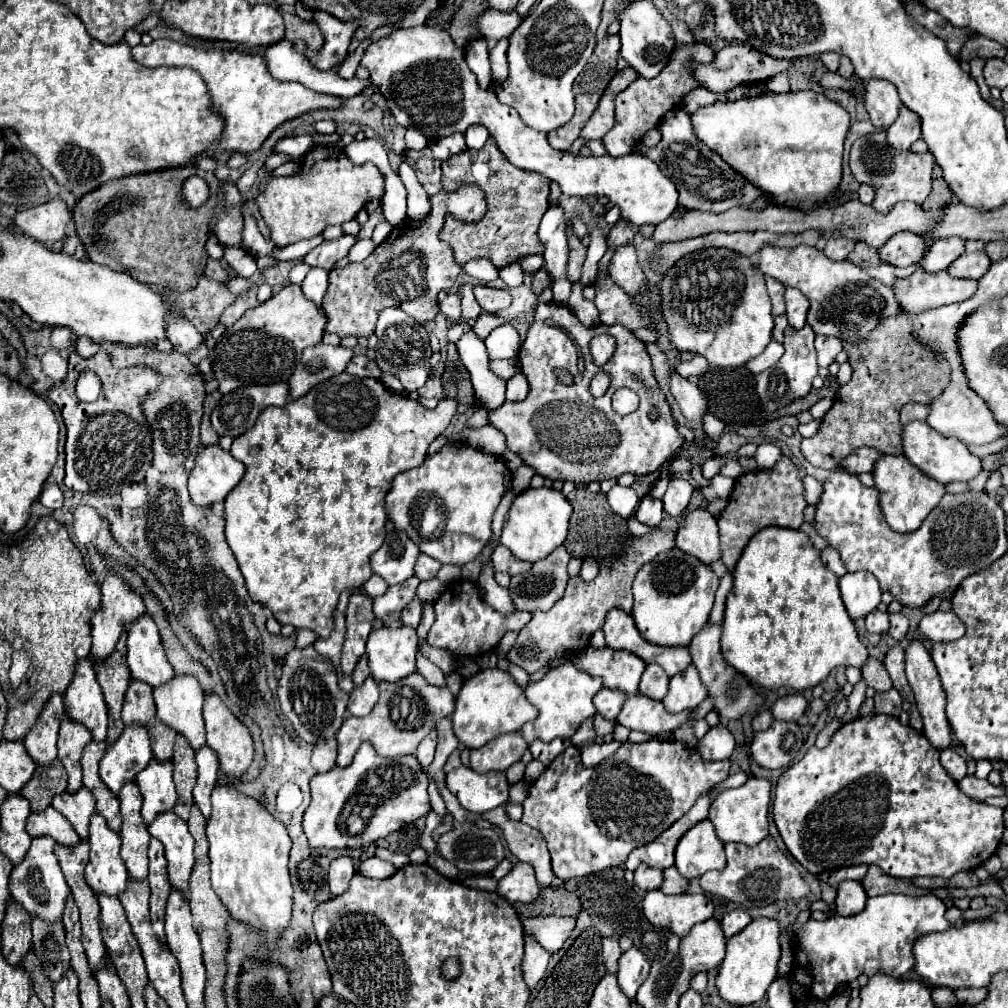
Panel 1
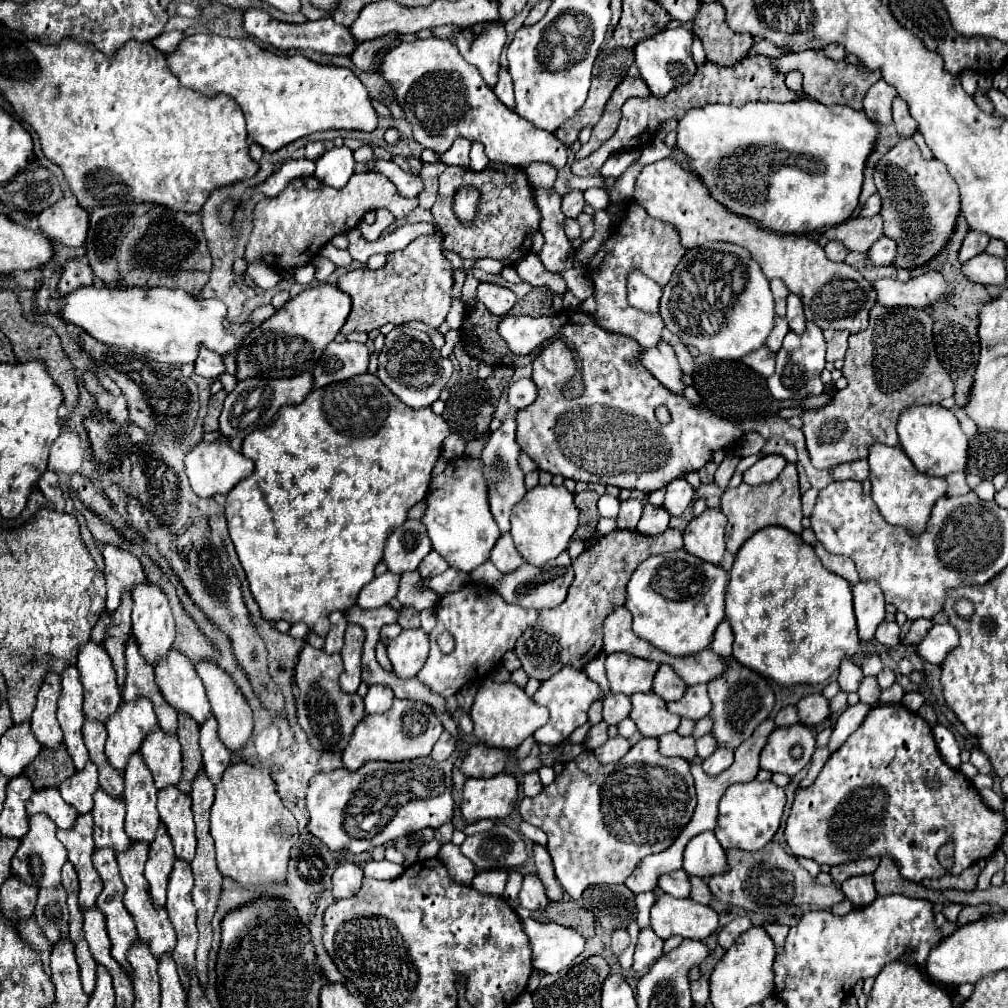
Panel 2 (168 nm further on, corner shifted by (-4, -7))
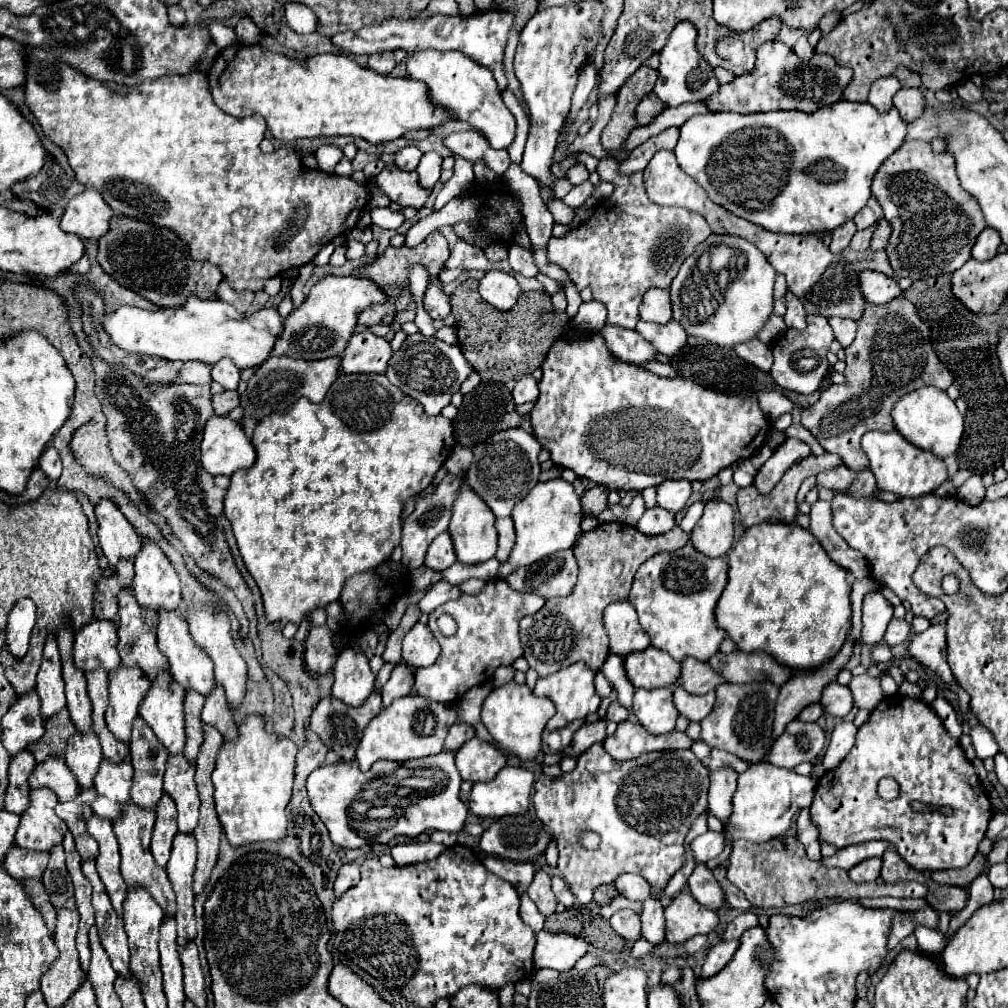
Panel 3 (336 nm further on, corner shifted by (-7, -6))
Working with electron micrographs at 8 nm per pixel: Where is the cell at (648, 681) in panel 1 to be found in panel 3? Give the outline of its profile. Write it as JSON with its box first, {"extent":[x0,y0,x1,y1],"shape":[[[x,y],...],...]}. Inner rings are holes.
{"extent":[676,658,726,694],"shape":[[[686,658],[682,662],[682,676],[676,686],[682,686],[690,694],[706,694],[718,684],[726,684],[726,680],[718,676],[708,662],[700,662],[696,658]]]}

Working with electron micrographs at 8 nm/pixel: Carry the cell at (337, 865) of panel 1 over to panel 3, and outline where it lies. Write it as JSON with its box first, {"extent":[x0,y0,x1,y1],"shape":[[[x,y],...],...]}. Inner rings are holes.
{"extent":[334,864,360,896],"shape":[[[344,864],[338,872],[338,878],[334,882],[334,892],[336,896],[342,896],[348,888],[356,886],[360,880],[360,866],[358,864]]]}

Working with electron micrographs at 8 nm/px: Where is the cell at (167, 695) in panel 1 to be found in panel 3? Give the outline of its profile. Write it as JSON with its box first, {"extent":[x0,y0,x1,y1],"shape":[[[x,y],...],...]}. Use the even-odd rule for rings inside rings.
{"extent":[156,610,214,696],"shape":[[[158,610],[158,628],[156,628],[156,636],[158,636],[158,648],[162,650],[162,654],[168,658],[170,664],[170,672],[174,676],[174,680],[182,686],[182,688],[194,688],[196,692],[200,692],[202,696],[210,694],[212,686],[214,686],[214,670],[212,670],[212,662],[210,656],[200,650],[200,646],[190,638],[190,630],[186,626],[186,620],[176,612],[176,610]]]}

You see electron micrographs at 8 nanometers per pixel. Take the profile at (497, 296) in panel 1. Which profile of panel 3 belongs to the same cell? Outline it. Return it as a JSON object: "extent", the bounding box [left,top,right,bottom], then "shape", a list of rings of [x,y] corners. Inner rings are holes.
{"extent":[480,270,520,310],"shape":[[[488,270],[480,278],[480,296],[498,310],[510,310],[518,302],[520,286],[508,272]]]}

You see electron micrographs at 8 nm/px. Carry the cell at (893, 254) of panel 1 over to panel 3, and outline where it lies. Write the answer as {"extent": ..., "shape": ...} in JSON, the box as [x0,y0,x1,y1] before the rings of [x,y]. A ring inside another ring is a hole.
{"extent":[870,218,890,250],"shape":[[[880,218],[880,220],[876,222],[876,230],[874,230],[874,234],[872,234],[870,248],[872,248],[872,250],[884,250],[886,244],[888,244],[888,238],[890,238],[890,224],[888,224],[884,218]]]}

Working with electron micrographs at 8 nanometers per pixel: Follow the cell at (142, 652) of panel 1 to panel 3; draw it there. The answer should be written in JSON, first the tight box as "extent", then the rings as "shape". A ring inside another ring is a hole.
{"extent":[132,538,182,610],"shape":[[[142,538],[142,550],[136,556],[132,588],[138,604],[152,610],[178,610],[182,604],[180,582],[168,556],[150,538]]]}

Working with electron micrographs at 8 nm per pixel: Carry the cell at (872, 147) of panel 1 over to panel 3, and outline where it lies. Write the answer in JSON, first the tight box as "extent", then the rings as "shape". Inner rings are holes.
{"extent":[872,140,986,280],"shape":[[[906,140],[876,172],[872,196],[892,226],[886,246],[890,264],[900,278],[920,280],[952,274],[968,258],[978,234],[986,228],[978,202],[962,190],[950,152],[936,154],[930,142]]]}

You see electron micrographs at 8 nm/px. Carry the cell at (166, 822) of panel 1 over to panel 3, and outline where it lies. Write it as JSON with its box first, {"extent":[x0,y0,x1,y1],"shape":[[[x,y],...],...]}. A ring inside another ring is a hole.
{"extent":[164,754,200,832],"shape":[[[172,754],[166,762],[166,774],[164,774],[164,790],[174,798],[176,808],[178,808],[178,830],[180,832],[192,832],[198,824],[198,808],[200,808],[200,798],[194,782],[194,764],[186,762],[184,754]]]}

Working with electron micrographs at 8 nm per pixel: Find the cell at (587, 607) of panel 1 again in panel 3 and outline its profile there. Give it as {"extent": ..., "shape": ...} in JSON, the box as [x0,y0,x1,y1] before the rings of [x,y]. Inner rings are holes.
{"extent":[520,522,688,676],"shape":[[[618,522],[598,524],[592,532],[580,534],[572,546],[580,574],[578,584],[566,598],[550,598],[546,604],[520,622],[520,640],[524,646],[524,658],[540,676],[548,676],[560,668],[576,662],[586,662],[594,672],[602,668],[608,656],[608,636],[602,628],[602,610],[618,600],[626,600],[636,570],[658,552],[672,552],[686,546],[688,534],[674,526],[674,530],[658,536],[646,536],[632,526]]]}

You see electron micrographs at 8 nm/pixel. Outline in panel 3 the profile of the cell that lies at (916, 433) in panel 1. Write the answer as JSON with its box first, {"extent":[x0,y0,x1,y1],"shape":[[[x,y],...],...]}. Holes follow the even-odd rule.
{"extent":[892,386,964,458],"shape":[[[924,386],[910,394],[904,394],[894,404],[892,418],[894,418],[896,430],[906,440],[910,440],[914,446],[922,450],[930,450],[938,458],[946,458],[958,450],[958,444],[964,432],[964,418],[958,412],[954,400],[950,400],[944,390],[938,390],[934,386]]]}

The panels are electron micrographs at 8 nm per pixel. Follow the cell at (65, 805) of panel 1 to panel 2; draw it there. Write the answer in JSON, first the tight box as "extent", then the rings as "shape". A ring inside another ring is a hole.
{"extent":[59,761,99,815],"shape":[[[89,761],[83,771],[77,771],[73,777],[63,781],[59,793],[71,807],[75,807],[77,815],[85,815],[93,807],[93,793],[97,789],[99,789],[97,767]]]}

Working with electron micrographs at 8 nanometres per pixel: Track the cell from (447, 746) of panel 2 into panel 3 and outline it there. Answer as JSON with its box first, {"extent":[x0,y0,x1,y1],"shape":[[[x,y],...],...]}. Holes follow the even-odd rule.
{"extent":[446,722,476,752],"shape":[[[456,722],[450,730],[448,730],[448,738],[446,738],[446,750],[450,752],[456,752],[466,740],[474,738],[476,736],[476,730],[470,726],[470,724],[464,724],[464,722]]]}

